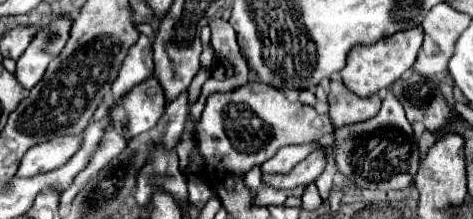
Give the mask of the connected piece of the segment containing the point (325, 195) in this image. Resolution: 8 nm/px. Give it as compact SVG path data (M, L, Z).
M329 155L327 169L325 169L325 171L319 175L319 179L315 181L315 185L319 185L319 193L321 193L321 199L323 199L323 201L329 201L331 187L333 187L333 175L335 175L335 161L331 161L331 155Z

